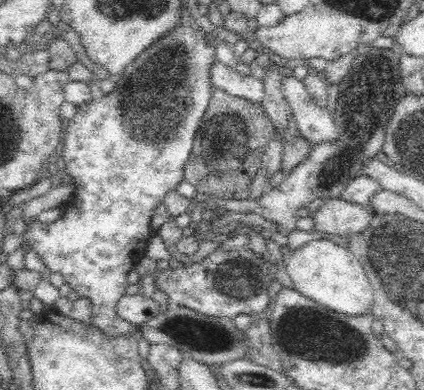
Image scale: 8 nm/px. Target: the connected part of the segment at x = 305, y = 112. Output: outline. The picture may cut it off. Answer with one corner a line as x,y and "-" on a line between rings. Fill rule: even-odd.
293,74
285,77
281,91
291,109
301,137
313,145
323,142
337,142
340,138
332,112
317,106
302,81

